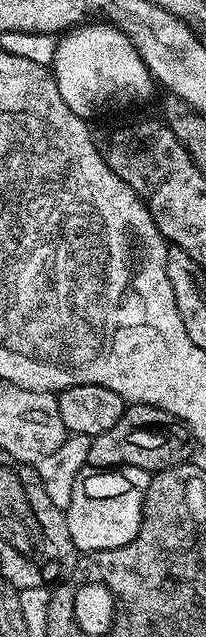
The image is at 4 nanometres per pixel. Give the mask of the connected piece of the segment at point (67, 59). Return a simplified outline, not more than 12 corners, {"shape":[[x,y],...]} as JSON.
{"shape":[[102,20],[57,39],[60,96],[87,120],[146,98],[154,77],[124,32]]}

